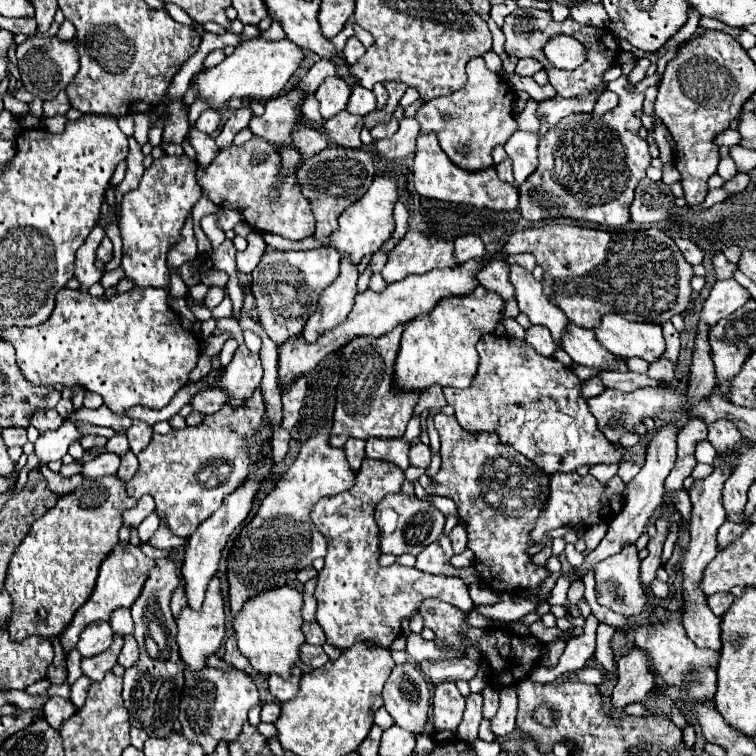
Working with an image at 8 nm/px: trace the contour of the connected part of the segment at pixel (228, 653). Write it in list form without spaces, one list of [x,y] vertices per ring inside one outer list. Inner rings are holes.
[[[231,634],[225,642],[225,662],[231,662],[235,668],[239,670],[247,670],[249,668],[249,660],[239,652],[237,648],[237,642],[235,642],[235,634]]]

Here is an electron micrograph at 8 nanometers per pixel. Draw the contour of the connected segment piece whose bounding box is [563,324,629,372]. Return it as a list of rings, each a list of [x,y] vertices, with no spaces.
[[[575,324],[573,328],[569,328],[569,340],[565,340],[563,350],[573,358],[575,364],[603,370],[611,368],[615,372],[629,372],[625,358],[617,358],[611,352],[605,352],[605,348],[597,344],[597,338],[593,336],[591,330],[579,328]]]

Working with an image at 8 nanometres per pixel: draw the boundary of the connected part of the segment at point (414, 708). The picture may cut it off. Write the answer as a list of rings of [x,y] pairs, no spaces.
[[[413,662],[395,664],[383,688],[383,702],[395,724],[409,732],[423,734],[431,706],[431,692],[425,676]]]

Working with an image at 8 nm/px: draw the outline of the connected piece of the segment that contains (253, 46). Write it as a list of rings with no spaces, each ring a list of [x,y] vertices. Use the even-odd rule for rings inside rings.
[[[253,38],[235,48],[221,64],[201,70],[193,76],[191,86],[197,90],[197,100],[205,100],[209,108],[223,110],[231,98],[259,98],[269,100],[281,94],[283,86],[289,82],[293,72],[299,68],[303,52],[291,40],[269,42],[263,38]]]

